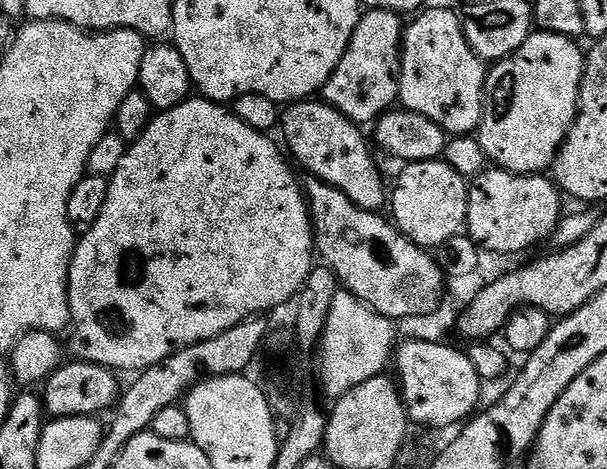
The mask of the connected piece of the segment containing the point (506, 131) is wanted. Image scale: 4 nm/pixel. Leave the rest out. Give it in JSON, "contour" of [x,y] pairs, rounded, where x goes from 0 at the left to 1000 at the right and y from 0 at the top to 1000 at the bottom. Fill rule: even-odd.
{"contour":[[[901,64],[875,68],[870,85],[840,124],[812,134],[801,160],[801,205],[794,228],[794,262],[784,292],[797,316],[802,339],[819,360],[845,371],[893,371],[904,365],[919,335],[934,281],[942,273],[952,243],[952,198],[959,186],[962,107],[936,77],[911,72]]]}

